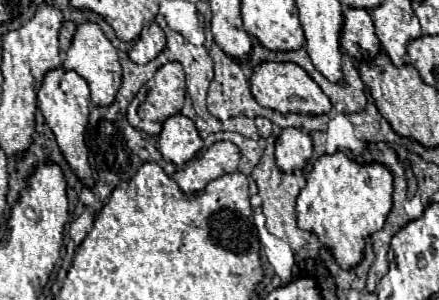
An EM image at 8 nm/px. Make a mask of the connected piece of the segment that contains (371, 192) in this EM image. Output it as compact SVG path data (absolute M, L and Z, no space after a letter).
M343 152L321 156L297 198L297 224L319 238L343 270L355 268L365 250L365 240L383 228L391 210L393 176L381 164L357 164Z

